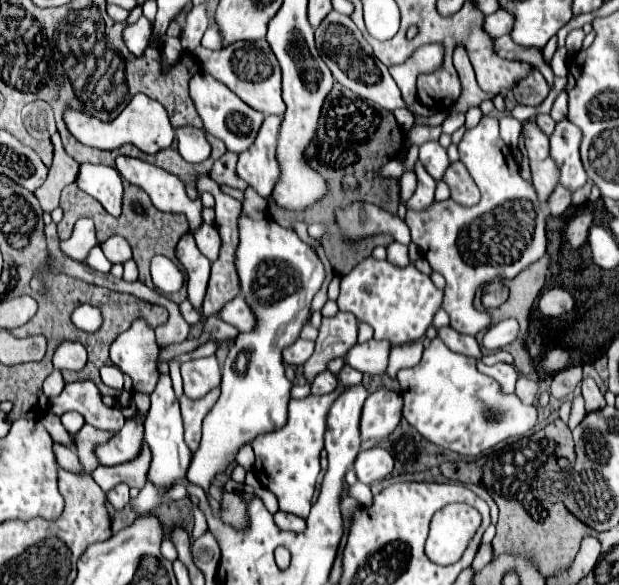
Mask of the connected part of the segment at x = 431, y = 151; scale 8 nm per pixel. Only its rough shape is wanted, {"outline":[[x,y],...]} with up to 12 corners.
{"outline":[[423,143],[419,161],[435,181],[449,167],[447,151],[439,143]]}

